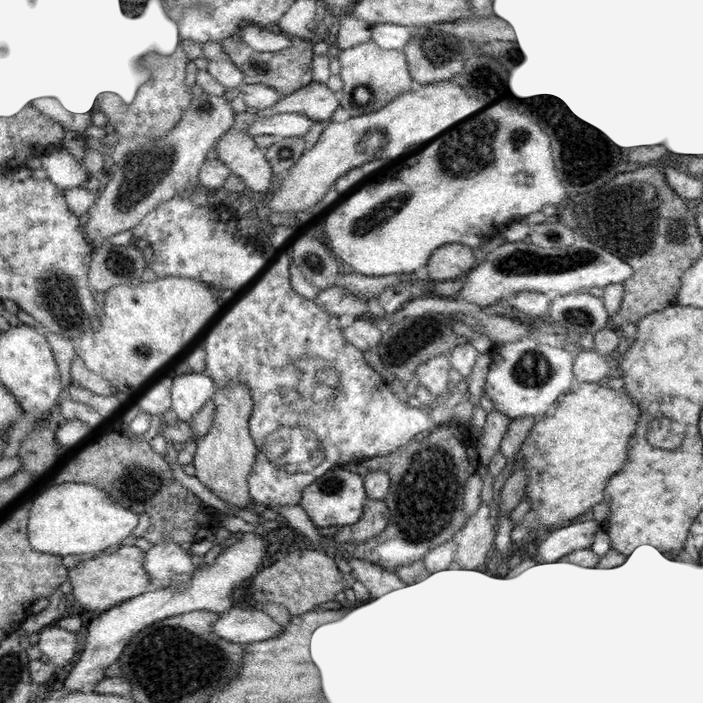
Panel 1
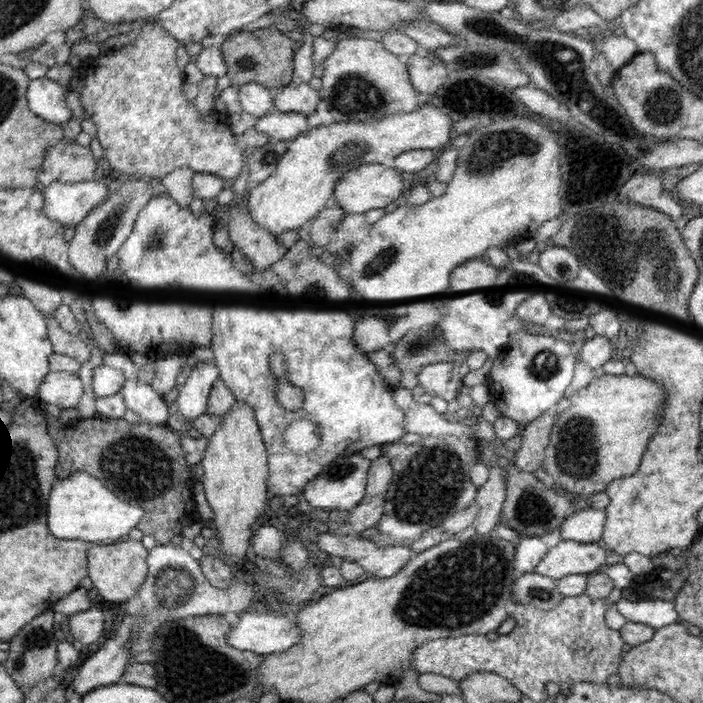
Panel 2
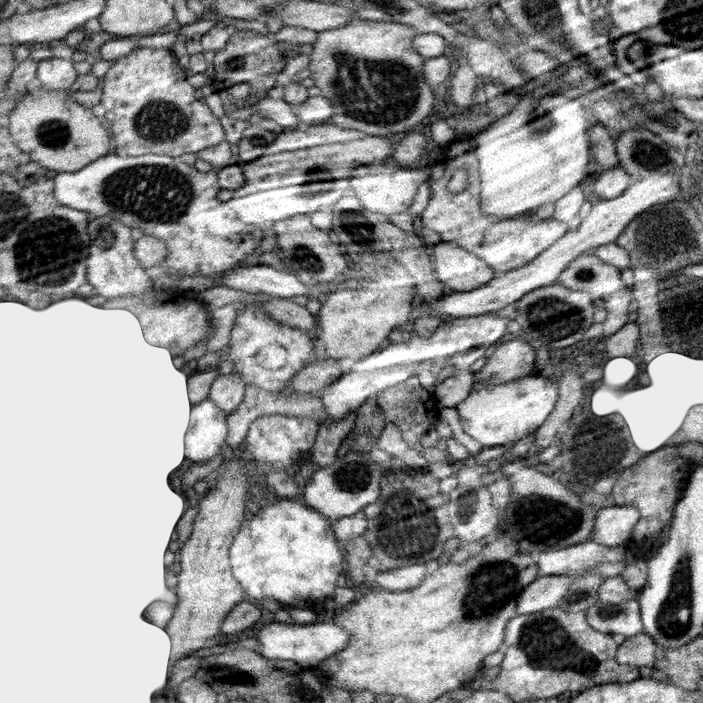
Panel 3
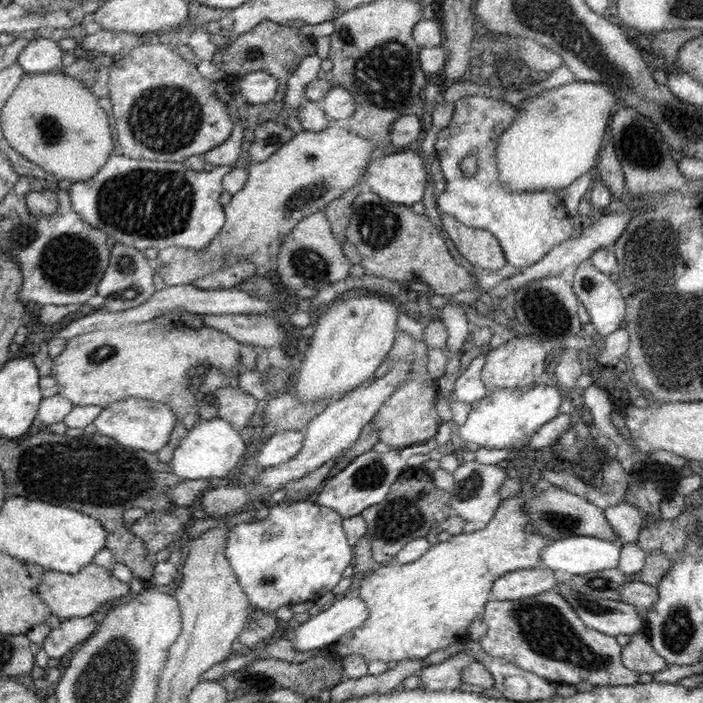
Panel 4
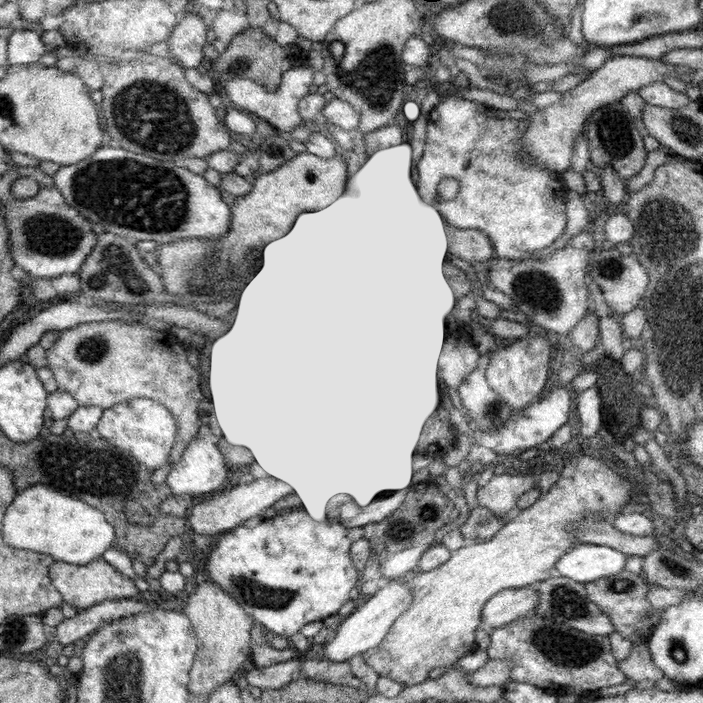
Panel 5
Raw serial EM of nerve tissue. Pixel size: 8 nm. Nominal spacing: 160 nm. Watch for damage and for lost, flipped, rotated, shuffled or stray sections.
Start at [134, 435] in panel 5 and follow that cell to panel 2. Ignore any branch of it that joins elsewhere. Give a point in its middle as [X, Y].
[146, 400]

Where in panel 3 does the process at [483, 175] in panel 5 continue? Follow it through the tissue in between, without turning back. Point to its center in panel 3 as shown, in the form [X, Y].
[512, 245]

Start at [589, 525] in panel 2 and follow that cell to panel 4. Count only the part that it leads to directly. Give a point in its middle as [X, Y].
[626, 520]

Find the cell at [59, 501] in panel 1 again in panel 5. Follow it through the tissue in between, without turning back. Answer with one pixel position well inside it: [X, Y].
[42, 520]

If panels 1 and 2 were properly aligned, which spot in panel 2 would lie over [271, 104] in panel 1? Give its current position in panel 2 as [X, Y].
[254, 100]

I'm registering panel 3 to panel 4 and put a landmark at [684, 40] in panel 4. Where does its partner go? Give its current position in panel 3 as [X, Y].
[670, 50]

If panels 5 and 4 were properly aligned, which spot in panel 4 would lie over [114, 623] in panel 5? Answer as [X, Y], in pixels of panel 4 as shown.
[98, 632]

